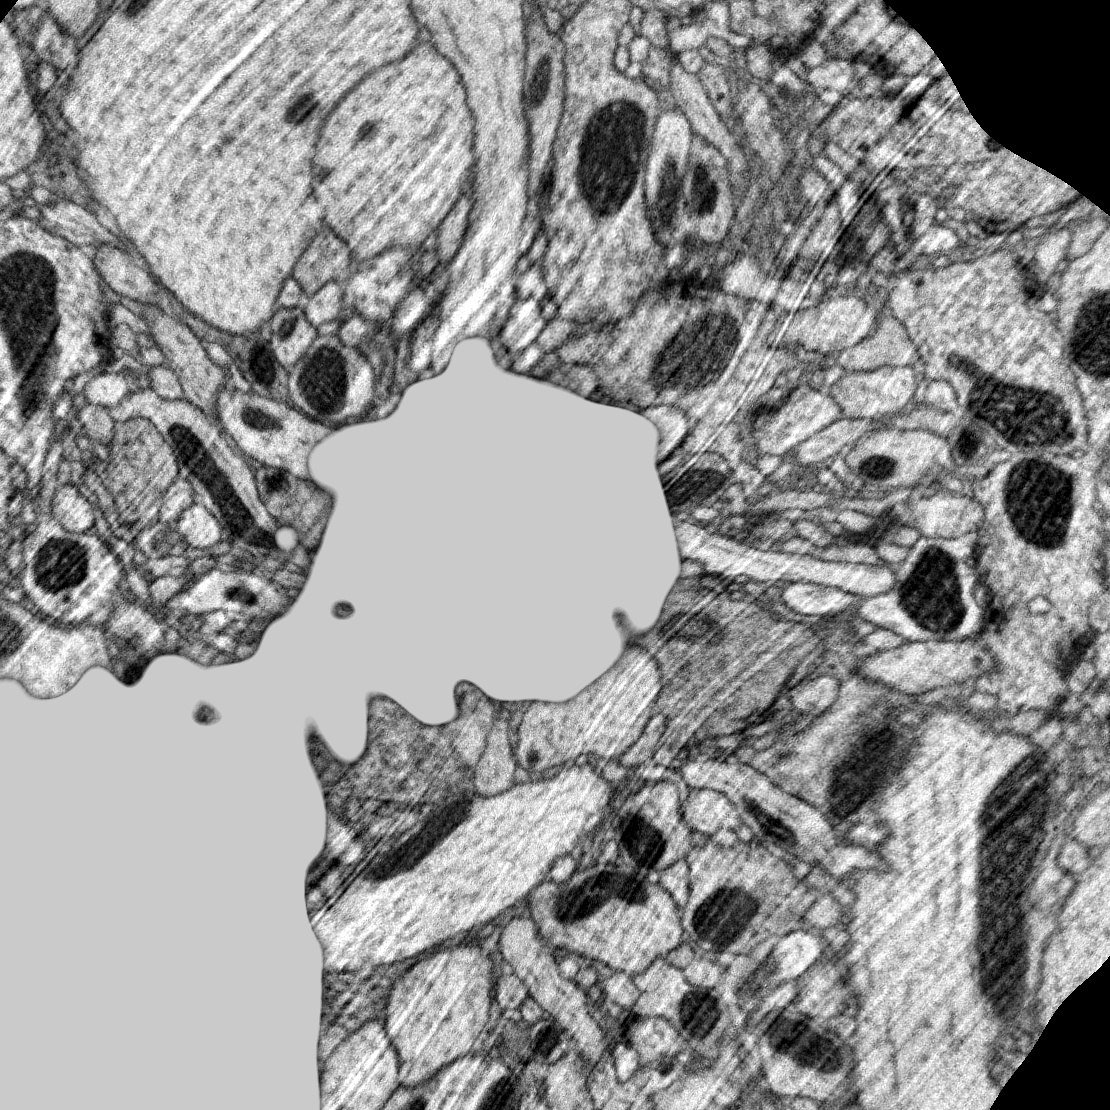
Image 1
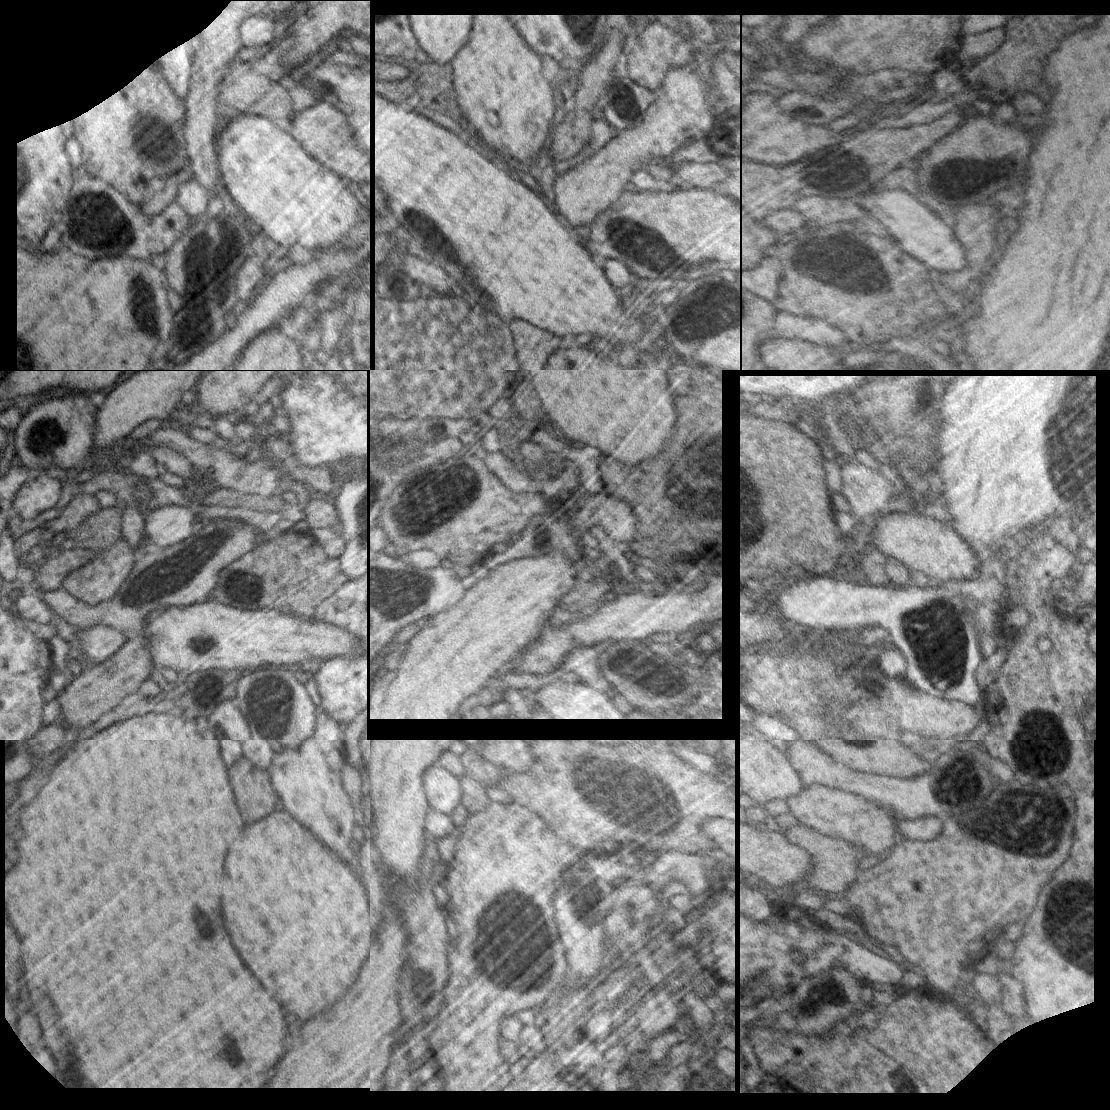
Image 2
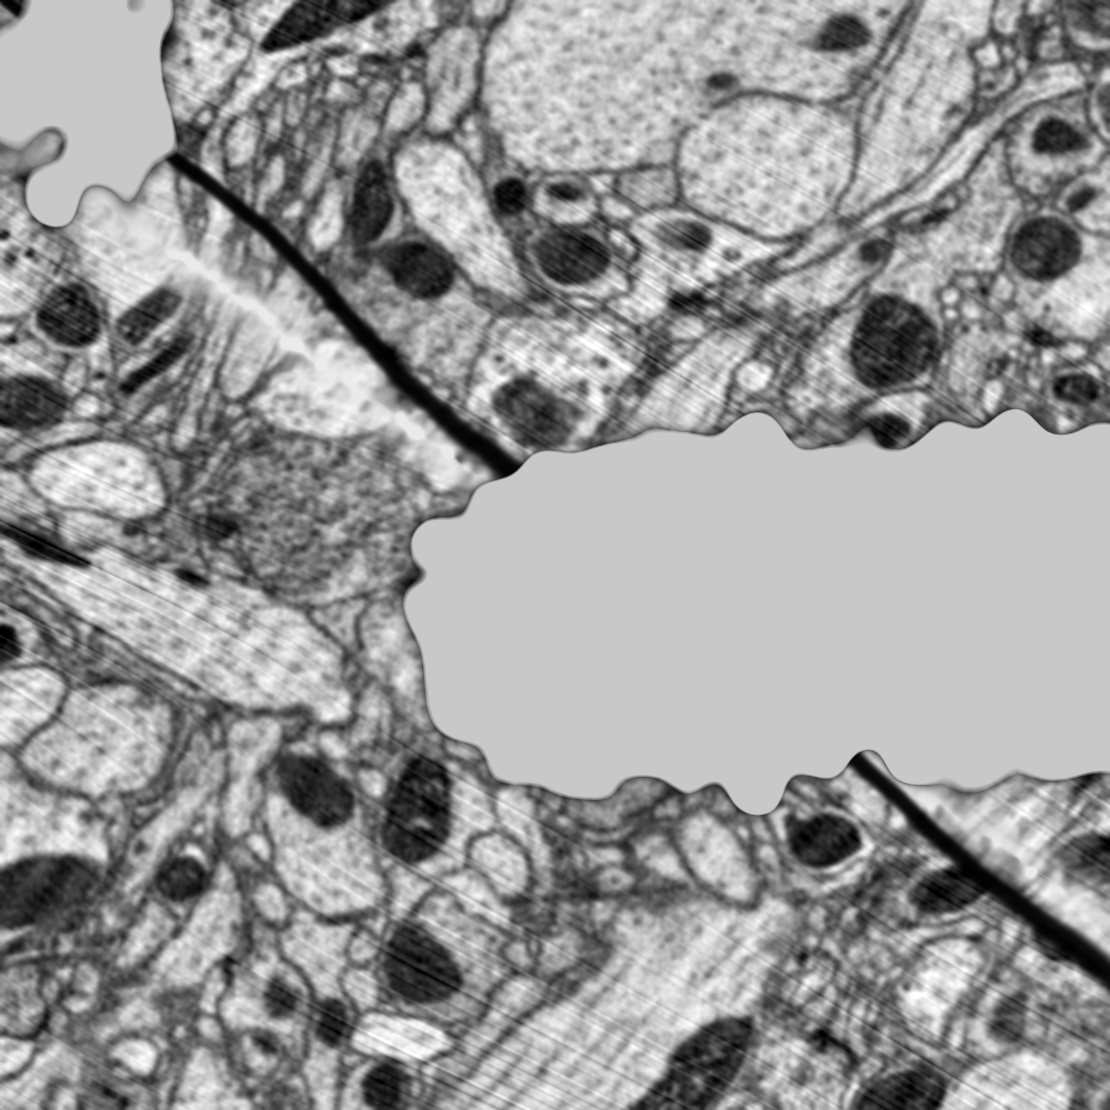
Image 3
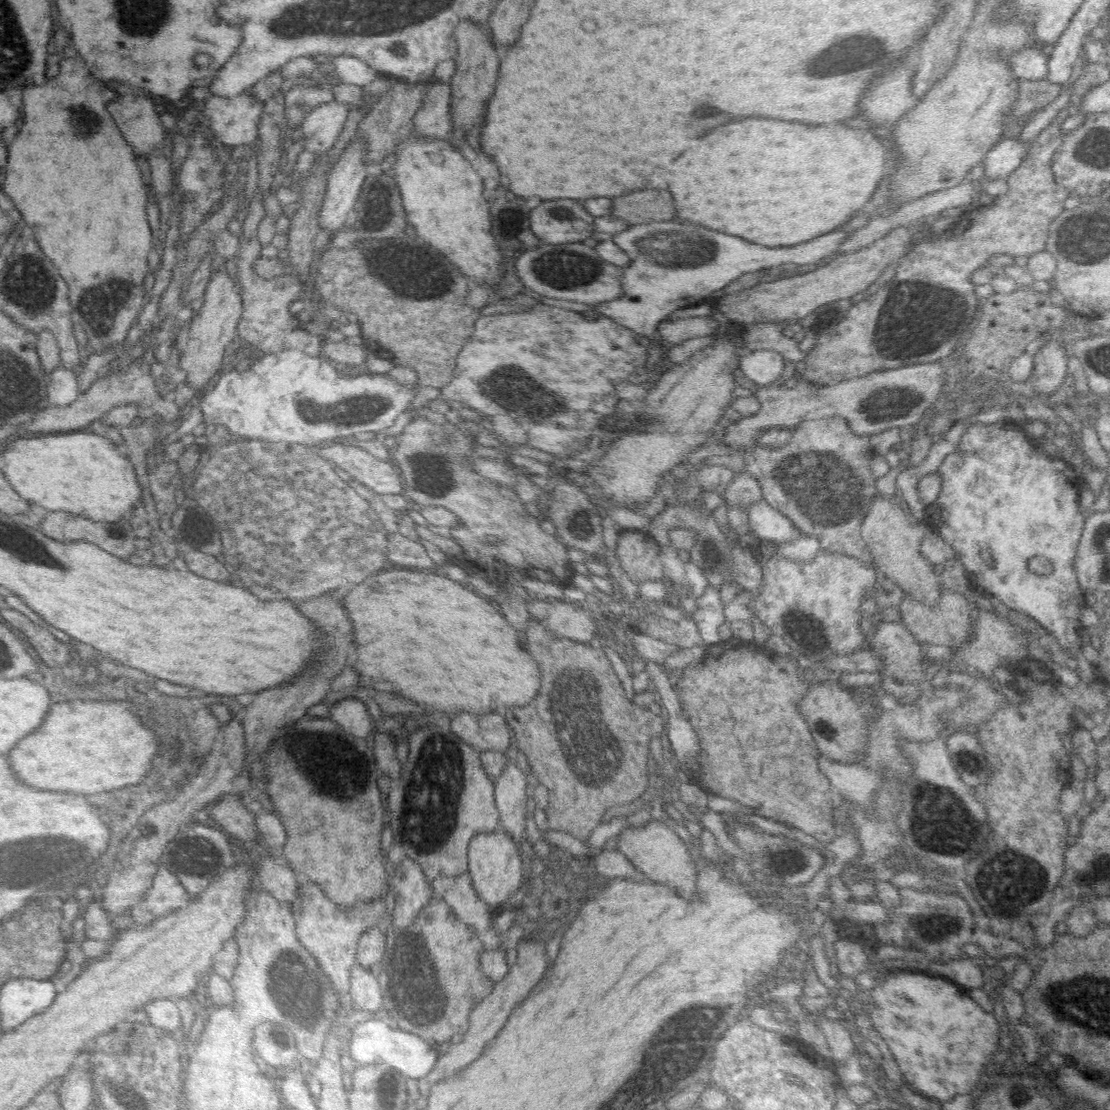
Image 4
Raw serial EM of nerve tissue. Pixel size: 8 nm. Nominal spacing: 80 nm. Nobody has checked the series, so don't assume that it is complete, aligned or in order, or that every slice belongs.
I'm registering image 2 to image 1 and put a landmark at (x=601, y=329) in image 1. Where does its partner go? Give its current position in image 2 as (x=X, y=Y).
(x=522, y=805)

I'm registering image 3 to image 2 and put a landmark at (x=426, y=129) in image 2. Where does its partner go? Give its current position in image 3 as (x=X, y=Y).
(x=124, y=629)

